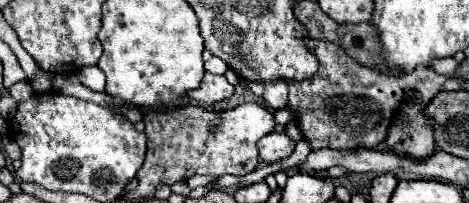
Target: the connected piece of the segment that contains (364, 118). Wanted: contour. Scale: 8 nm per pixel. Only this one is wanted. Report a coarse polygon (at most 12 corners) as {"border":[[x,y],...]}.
{"border":[[328,41],[320,69],[290,81],[288,107],[312,149],[372,149],[400,99],[424,105],[446,75],[390,79]]}

